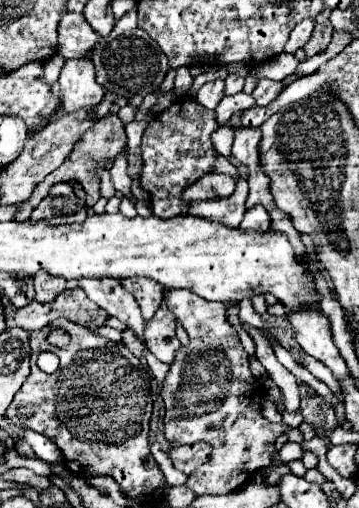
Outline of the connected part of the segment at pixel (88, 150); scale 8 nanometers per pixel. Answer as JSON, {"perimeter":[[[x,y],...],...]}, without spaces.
{"perimeter":[[[108,113],[104,115],[102,119],[98,119],[98,123],[94,123],[94,127],[90,131],[86,131],[86,135],[82,135],[82,139],[76,143],[74,151],[68,155],[68,159],[58,167],[58,171],[50,173],[42,183],[38,183],[38,187],[34,189],[32,197],[28,201],[24,201],[16,213],[16,219],[18,221],[26,221],[30,219],[30,213],[32,209],[50,193],[50,187],[54,183],[60,183],[60,181],[78,181],[82,183],[84,191],[86,191],[86,205],[88,207],[94,207],[94,203],[100,199],[100,177],[96,175],[96,167],[112,167],[112,159],[118,155],[118,151],[126,145],[126,135],[124,135],[124,123],[118,115],[114,113]]]}

